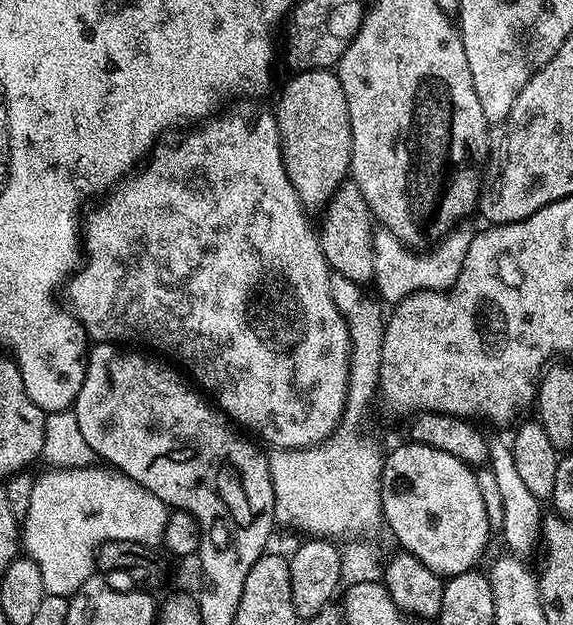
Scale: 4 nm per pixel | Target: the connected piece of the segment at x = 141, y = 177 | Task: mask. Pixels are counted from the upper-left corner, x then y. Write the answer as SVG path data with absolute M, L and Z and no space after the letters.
M273 114L258 115L254 119L254 127L250 127L249 121L242 115L221 115L203 122L194 129L199 131L191 130L186 133L191 135L184 136L171 147L155 146L140 169L127 175L105 196L102 202L106 203L85 212L84 262L71 274L65 284L64 295L66 291L70 298L69 310L81 321L87 336L94 343L155 347L156 350L163 351L158 352L163 356L171 355L172 358L179 359L194 374L193 382L203 392L209 393L213 402L239 428L247 432L255 431L263 444L271 443L271 448L274 449L313 447L329 440L326 438L337 429L338 422L343 422L344 419L350 372L348 325L340 309L336 309L332 301L332 272L322 252L319 232L315 224L314 227L310 224L310 219L306 216L309 215L307 208L303 207L286 172L277 118Z

